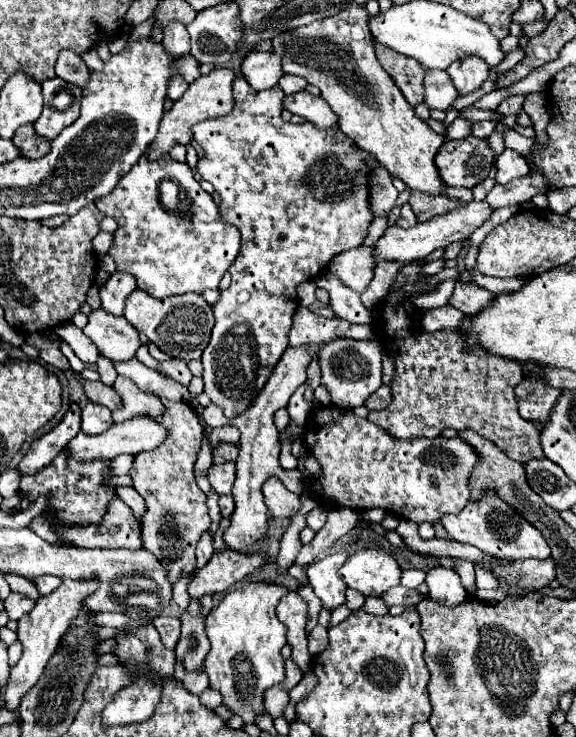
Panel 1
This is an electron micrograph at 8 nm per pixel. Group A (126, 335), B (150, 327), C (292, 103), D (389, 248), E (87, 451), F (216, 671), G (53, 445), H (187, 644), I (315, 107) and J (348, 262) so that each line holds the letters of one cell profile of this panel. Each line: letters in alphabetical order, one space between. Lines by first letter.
A
B
C I
D
E
F
G
H
J

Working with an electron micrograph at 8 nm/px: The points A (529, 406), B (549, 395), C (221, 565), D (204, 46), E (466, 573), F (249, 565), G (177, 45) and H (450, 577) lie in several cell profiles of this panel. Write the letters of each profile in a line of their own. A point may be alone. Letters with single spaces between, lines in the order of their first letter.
A B
C F
D
E
G
H

